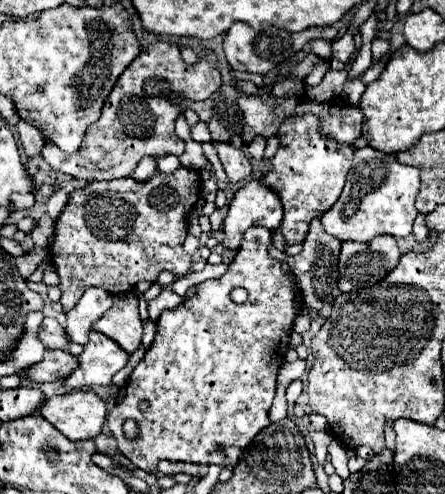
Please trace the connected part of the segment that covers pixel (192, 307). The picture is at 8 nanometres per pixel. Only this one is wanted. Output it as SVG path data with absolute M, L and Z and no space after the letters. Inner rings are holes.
M252 226L252 228L244 234L242 246L240 246L238 254L234 256L234 260L230 262L228 272L226 272L222 278L214 278L214 280L206 280L206 282L198 284L198 286L196 286L198 294L196 294L194 298L190 298L188 302L182 302L182 304L180 304L178 308L174 308L174 310L162 312L162 316L158 318L158 322L156 322L156 324L158 324L158 332L156 332L156 338L154 338L152 346L146 350L142 362L140 362L140 364L134 368L134 372L130 374L128 384L126 384L126 396L124 396L124 400L114 406L114 410L110 412L110 416L108 416L108 420L106 420L106 426L110 428L112 436L114 436L116 442L118 442L118 450L120 450L136 468L140 468L140 470L144 470L144 472L148 472L148 474L156 474L160 460L170 460L170 462L194 462L194 464L206 464L206 466L210 466L210 464L224 464L224 466L228 466L228 468L234 468L236 462L238 462L238 458L240 458L240 454L242 454L242 450L252 442L252 438L254 438L262 428L266 428L266 426L270 424L270 420L268 420L268 410L270 410L270 404L272 404L272 398L274 398L274 390L276 390L276 374L278 374L278 370L280 370L280 366L282 366L282 362L284 362L284 354L286 354L286 348L288 348L288 336L290 336L290 332L292 332L294 318L296 318L296 314L300 312L302 306L300 306L300 298L298 298L298 292L296 292L296 282L294 282L294 278L286 276L286 274L282 272L282 264L280 264L278 260L274 260L274 258L268 256L268 246L270 246L270 230L268 230L268 228L262 228L262 226ZM238 286L242 286L242 288L248 290L248 302L244 302L244 304L234 304L234 302L230 300L230 292L232 292L234 288L238 288ZM142 400L146 400L146 402L150 404L148 412L140 412L138 404L140 404ZM128 418L136 420L138 426L140 426L142 436L140 436L140 440L136 440L136 442L130 442L130 440L124 438L122 424L124 424L124 420L128 420Z

